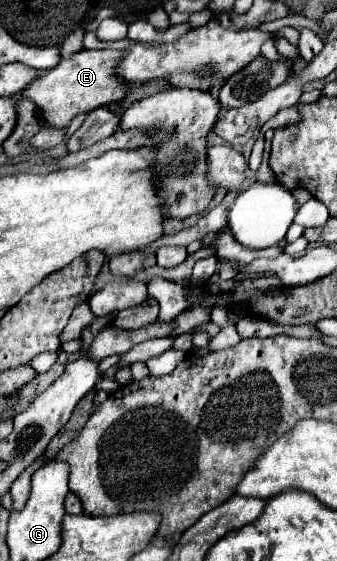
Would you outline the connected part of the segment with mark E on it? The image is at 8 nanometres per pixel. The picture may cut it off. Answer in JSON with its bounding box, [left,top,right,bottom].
[25,50,127,128]

